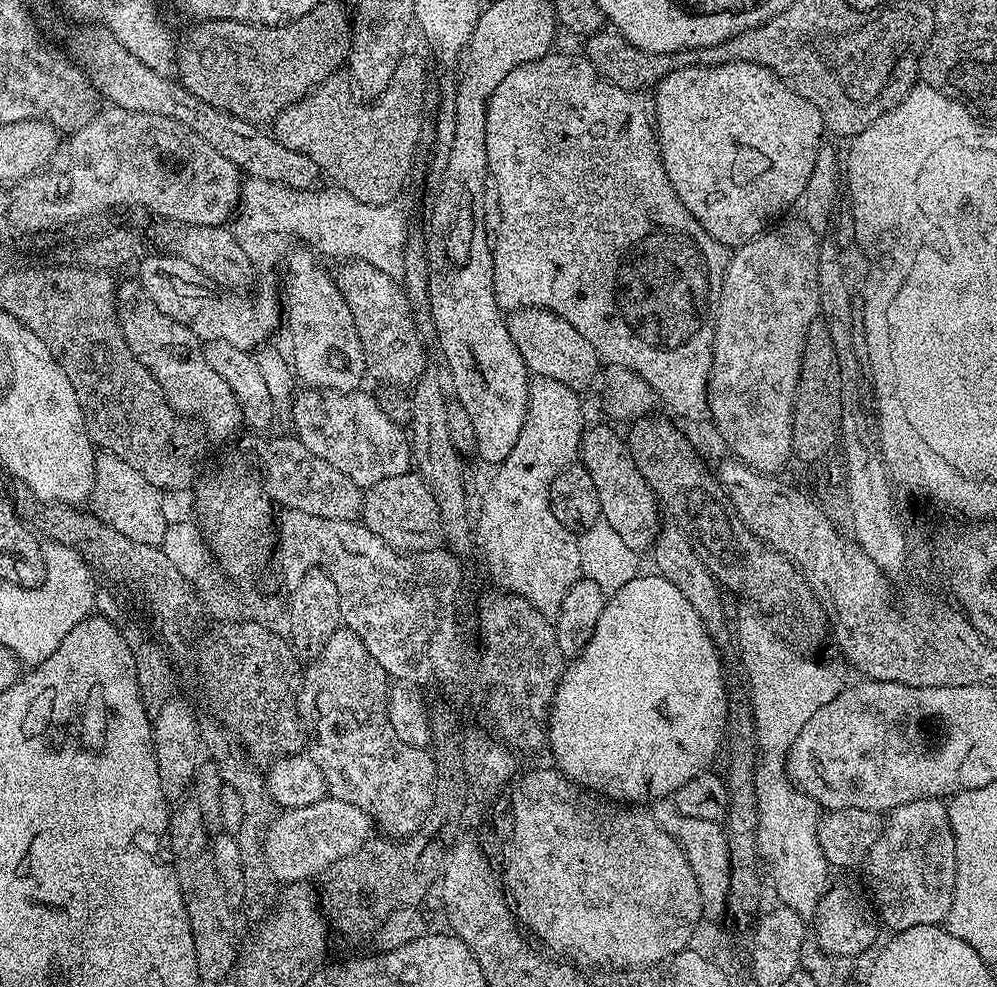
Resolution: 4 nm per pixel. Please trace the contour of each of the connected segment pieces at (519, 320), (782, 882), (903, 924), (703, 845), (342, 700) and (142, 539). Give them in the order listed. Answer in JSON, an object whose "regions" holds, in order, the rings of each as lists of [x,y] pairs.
{"regions":[[[[518,308],[507,317],[506,323],[510,338],[533,377],[557,380],[567,388],[577,390],[590,387],[595,380],[597,383],[602,372],[602,357],[596,347],[582,338],[582,334],[578,334],[578,330],[574,330],[566,319],[545,308]]],[[[744,612],[740,621],[735,621],[734,636],[740,640],[740,660],[748,671],[747,691],[750,693],[752,717],[756,723],[756,739],[759,744],[756,761],[756,797],[758,798],[758,850],[760,859],[766,865],[766,872],[772,875],[772,884],[776,887],[776,896],[781,905],[797,912],[799,916],[812,918],[816,915],[822,895],[826,891],[824,871],[829,871],[830,865],[822,854],[822,846],[818,842],[818,826],[822,819],[822,809],[815,804],[806,793],[801,792],[788,777],[786,757],[794,738],[802,734],[802,726],[810,722],[810,717],[826,702],[834,702],[838,698],[842,681],[832,672],[824,672],[820,664],[815,664],[808,656],[795,652],[788,644],[778,643],[777,636],[762,623],[760,617],[752,612]]],[[[924,798],[918,802],[906,802],[906,806],[898,806],[887,813],[878,842],[874,842],[870,854],[866,854],[862,865],[863,872],[864,880],[868,883],[867,895],[884,928],[892,928],[893,933],[898,933],[914,926],[943,925],[952,905],[956,877],[954,830],[950,826],[947,803],[943,799]]],[[[671,799],[655,801],[651,805],[650,815],[662,826],[662,830],[666,830],[666,834],[675,836],[680,841],[680,847],[684,849],[686,858],[694,870],[694,878],[698,879],[703,911],[723,917],[728,903],[732,867],[728,838],[722,831],[721,825],[715,820],[683,816],[681,812],[677,812],[675,803]]],[[[347,626],[337,628],[315,653],[312,665],[302,672],[300,685],[300,723],[306,733],[306,752],[321,770],[327,791],[335,799],[358,806],[373,817],[381,833],[392,838],[412,836],[422,826],[434,802],[436,764],[427,747],[415,748],[394,734],[387,717],[390,678],[366,650],[362,638]]],[[[109,452],[97,455],[90,508],[106,526],[113,527],[134,542],[163,545],[170,523],[170,517],[164,513],[164,499],[166,496],[161,489],[152,488],[150,482],[146,482],[134,466],[126,466],[122,458],[114,458]]]]}

